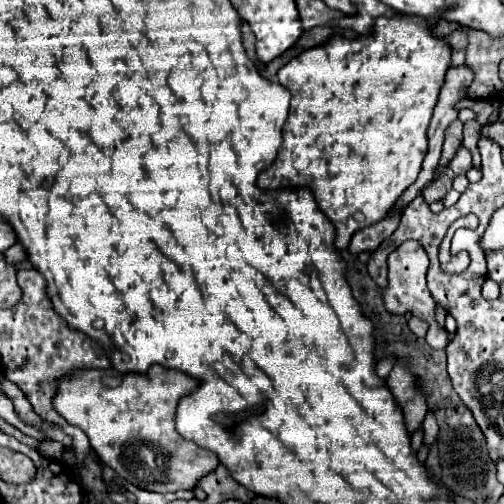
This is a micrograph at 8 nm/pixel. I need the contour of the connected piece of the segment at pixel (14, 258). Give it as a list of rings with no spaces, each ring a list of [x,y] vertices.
[[[17,242],[11,250],[7,250],[5,252],[5,260],[7,262],[11,262],[11,264],[17,264],[17,262],[23,262],[23,260],[27,260],[27,254],[25,254],[25,248]]]

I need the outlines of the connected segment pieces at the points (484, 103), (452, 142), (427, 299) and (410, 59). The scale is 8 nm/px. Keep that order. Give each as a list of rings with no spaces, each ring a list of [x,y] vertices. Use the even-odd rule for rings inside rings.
[[[465,98],[457,103],[457,110],[469,108],[473,110],[477,115],[477,122],[481,125],[485,125],[489,122],[489,117],[492,113],[497,111],[501,106],[501,101],[498,100],[471,100]]]
[[[455,120],[453,124],[449,124],[449,128],[445,130],[445,142],[443,142],[443,164],[447,164],[447,160],[451,160],[451,156],[455,156],[463,136],[463,124],[459,120]]]
[[[407,240],[389,254],[387,262],[389,262],[389,274],[387,274],[387,288],[383,290],[383,304],[385,304],[387,312],[391,312],[391,314],[411,312],[413,316],[417,316],[421,320],[427,320],[429,322],[427,344],[435,350],[443,350],[449,340],[447,340],[447,330],[439,328],[437,322],[435,322],[435,300],[427,292],[427,282],[425,282],[425,274],[427,274],[427,268],[429,268],[429,258],[427,258],[423,246],[415,240]]]
[[[407,14],[389,18],[389,20],[377,18],[375,34],[359,36],[357,40],[345,40],[341,36],[333,36],[327,44],[317,46],[313,50],[305,50],[299,56],[295,56],[277,74],[277,82],[291,92],[291,106],[289,106],[287,122],[283,126],[283,144],[279,148],[279,154],[277,154],[273,166],[269,166],[267,170],[263,170],[259,174],[257,186],[265,188],[265,190],[283,190],[283,188],[301,188],[301,186],[311,188],[319,210],[335,224],[335,230],[337,230],[335,248],[337,250],[345,250],[349,246],[351,236],[357,230],[363,230],[363,228],[383,220],[383,216],[387,216],[387,212],[393,208],[397,198],[407,190],[407,186],[411,186],[415,182],[415,176],[419,176],[419,168],[421,168],[423,156],[427,152],[427,136],[425,136],[427,126],[429,126],[429,120],[431,120],[431,112],[437,104],[439,90],[441,90],[443,80],[445,80],[445,72],[449,68],[447,42],[443,38],[435,38],[431,34],[431,30],[429,30],[431,22],[437,22],[437,18],[419,18],[419,16],[407,16]]]

